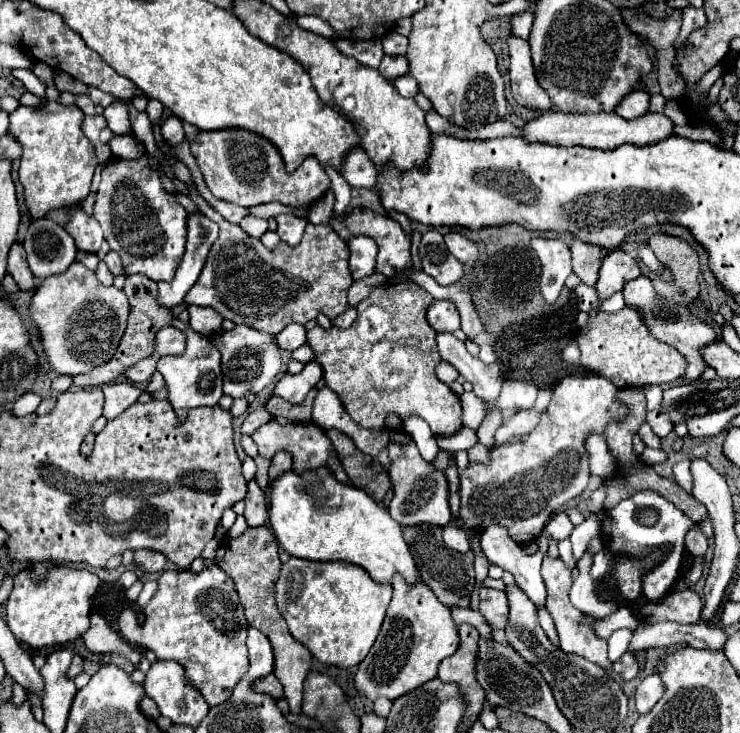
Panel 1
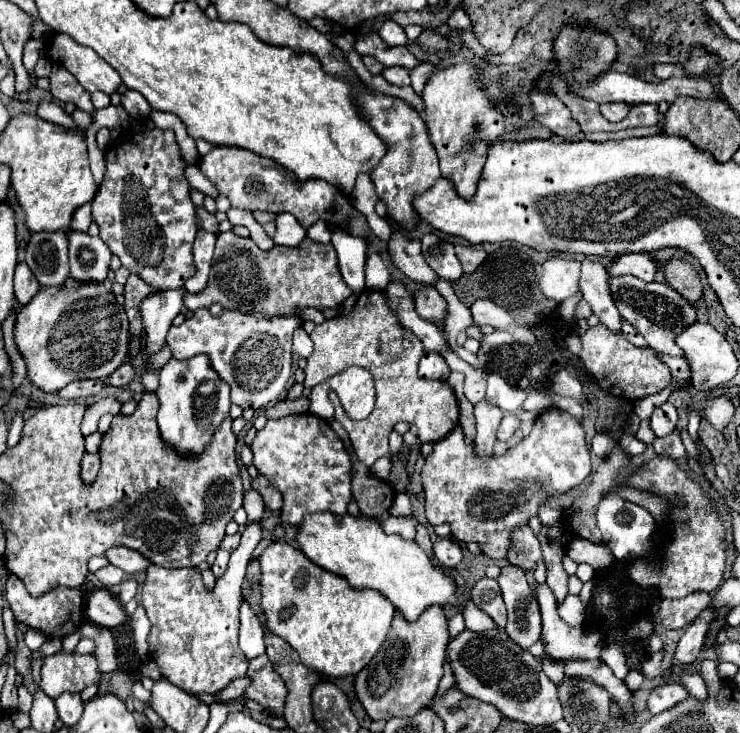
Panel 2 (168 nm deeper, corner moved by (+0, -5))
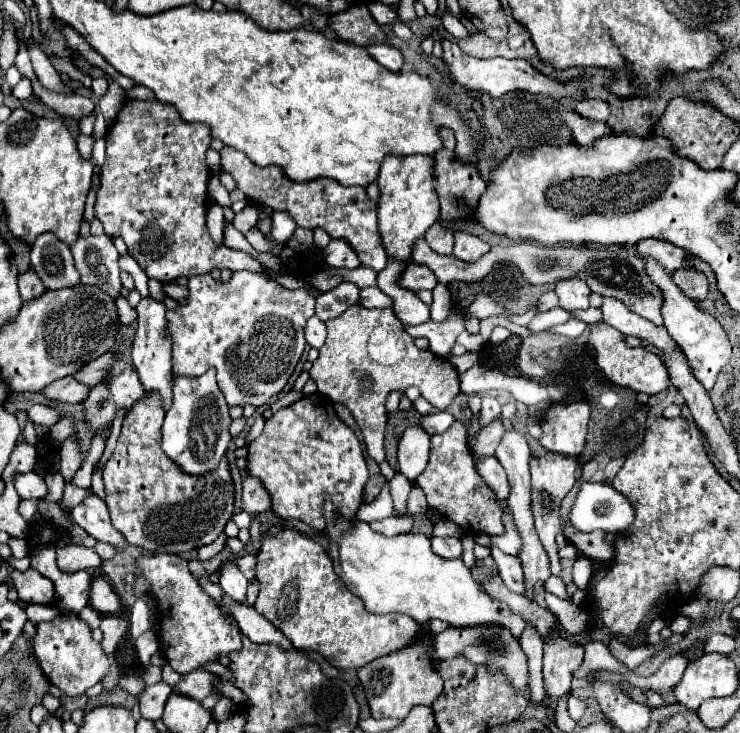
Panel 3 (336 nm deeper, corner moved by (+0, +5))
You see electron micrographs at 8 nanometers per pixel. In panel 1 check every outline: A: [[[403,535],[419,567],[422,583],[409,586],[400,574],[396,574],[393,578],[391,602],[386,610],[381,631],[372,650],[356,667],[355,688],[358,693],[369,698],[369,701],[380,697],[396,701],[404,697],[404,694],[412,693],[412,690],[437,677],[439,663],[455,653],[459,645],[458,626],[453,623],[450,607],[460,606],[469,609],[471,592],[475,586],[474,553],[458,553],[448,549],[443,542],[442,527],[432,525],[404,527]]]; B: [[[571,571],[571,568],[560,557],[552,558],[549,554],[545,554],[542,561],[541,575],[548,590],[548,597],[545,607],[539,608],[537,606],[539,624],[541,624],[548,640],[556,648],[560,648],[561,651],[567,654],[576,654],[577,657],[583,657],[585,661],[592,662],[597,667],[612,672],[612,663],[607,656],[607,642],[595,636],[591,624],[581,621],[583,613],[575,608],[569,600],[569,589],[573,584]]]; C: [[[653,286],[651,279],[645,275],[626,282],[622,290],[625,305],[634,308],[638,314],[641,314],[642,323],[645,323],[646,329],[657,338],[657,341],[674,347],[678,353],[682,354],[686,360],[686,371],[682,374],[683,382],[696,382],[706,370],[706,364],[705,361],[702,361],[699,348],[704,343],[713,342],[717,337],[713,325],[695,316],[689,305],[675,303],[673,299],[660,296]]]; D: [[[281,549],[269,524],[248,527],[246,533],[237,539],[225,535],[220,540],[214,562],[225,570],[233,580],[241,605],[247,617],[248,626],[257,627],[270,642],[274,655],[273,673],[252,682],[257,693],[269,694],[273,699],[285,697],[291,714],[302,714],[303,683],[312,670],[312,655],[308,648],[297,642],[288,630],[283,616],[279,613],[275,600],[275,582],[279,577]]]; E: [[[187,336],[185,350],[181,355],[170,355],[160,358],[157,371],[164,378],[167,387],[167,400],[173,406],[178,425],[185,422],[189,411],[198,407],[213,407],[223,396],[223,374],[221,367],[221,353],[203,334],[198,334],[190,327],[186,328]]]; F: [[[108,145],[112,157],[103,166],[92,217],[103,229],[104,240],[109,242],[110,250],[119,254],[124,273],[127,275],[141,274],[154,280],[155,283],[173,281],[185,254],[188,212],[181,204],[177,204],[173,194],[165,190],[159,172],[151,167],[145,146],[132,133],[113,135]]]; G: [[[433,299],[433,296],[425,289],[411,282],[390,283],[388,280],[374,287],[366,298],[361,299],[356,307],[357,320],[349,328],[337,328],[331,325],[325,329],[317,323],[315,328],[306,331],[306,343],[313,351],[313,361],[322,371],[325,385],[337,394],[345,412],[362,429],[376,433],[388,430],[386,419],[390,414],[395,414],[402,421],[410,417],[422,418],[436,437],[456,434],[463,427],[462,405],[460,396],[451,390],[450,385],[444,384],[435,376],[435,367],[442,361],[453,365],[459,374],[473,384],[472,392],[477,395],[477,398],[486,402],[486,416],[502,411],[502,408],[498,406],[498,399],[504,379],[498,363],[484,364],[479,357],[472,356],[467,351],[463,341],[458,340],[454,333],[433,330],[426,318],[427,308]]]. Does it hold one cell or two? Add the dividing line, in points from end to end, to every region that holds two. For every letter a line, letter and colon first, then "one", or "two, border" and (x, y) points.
A: two, border (421, 583), (424, 583), (442, 603), (450, 606)
B: two, border (546, 606), (553, 620), (560, 647)
C: one
D: two, border (273, 673), (282, 686), (284, 696)
E: one
F: two, border (146, 155), (136, 159), (112, 157)
G: two, border (436, 332), (434, 342), (437, 353), (442, 360)

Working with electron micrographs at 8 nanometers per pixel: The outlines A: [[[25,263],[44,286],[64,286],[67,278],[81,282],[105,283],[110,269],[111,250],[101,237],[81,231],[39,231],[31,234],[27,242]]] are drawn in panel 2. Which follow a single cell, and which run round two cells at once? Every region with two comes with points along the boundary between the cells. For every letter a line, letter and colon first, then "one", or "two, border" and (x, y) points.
A: two, border (68, 232), (67, 258), (70, 276)

